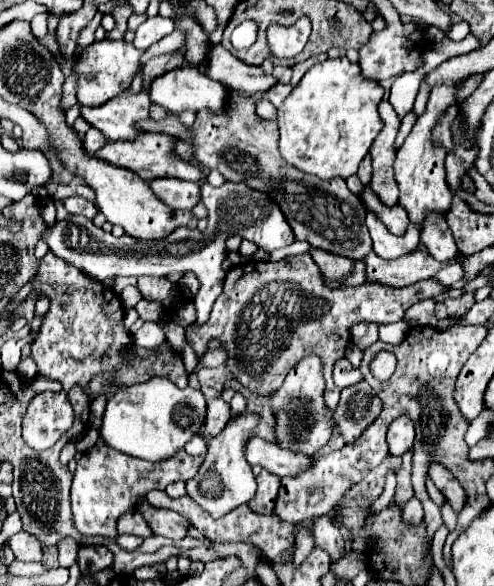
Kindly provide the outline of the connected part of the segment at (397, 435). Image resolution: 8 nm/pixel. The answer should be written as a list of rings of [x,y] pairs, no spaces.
[[[407,414],[395,418],[389,426],[389,432],[387,432],[389,454],[403,456],[413,446],[413,440],[415,440],[415,428],[413,428],[411,418]]]

